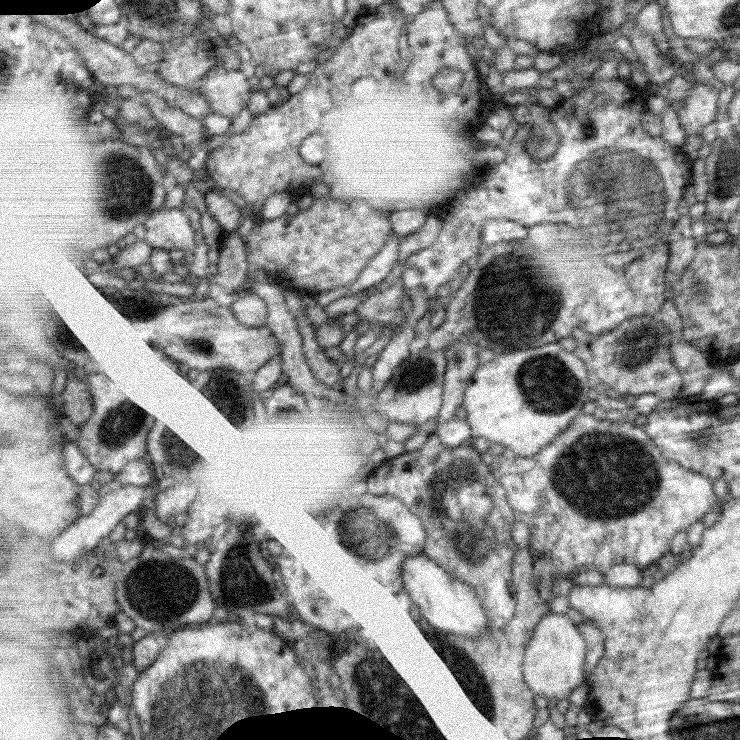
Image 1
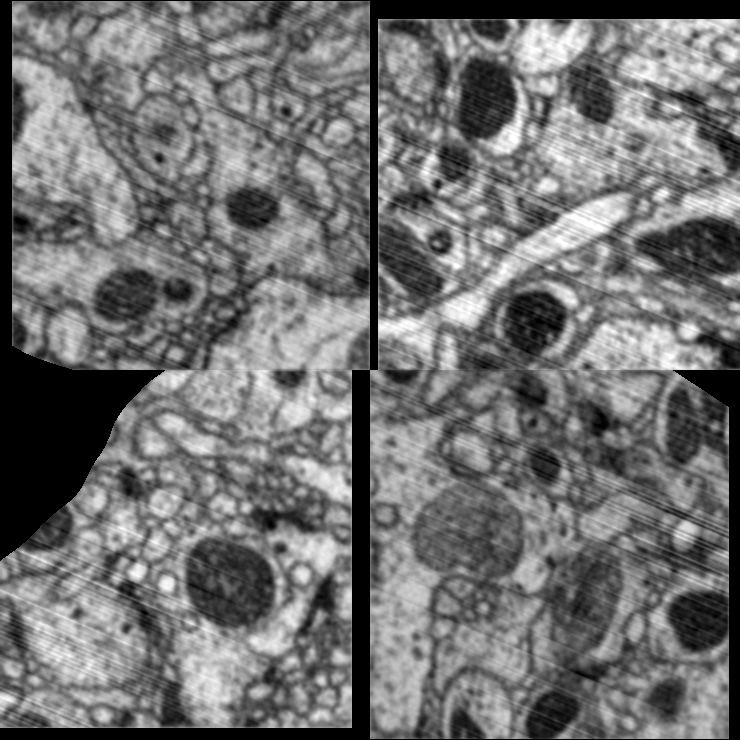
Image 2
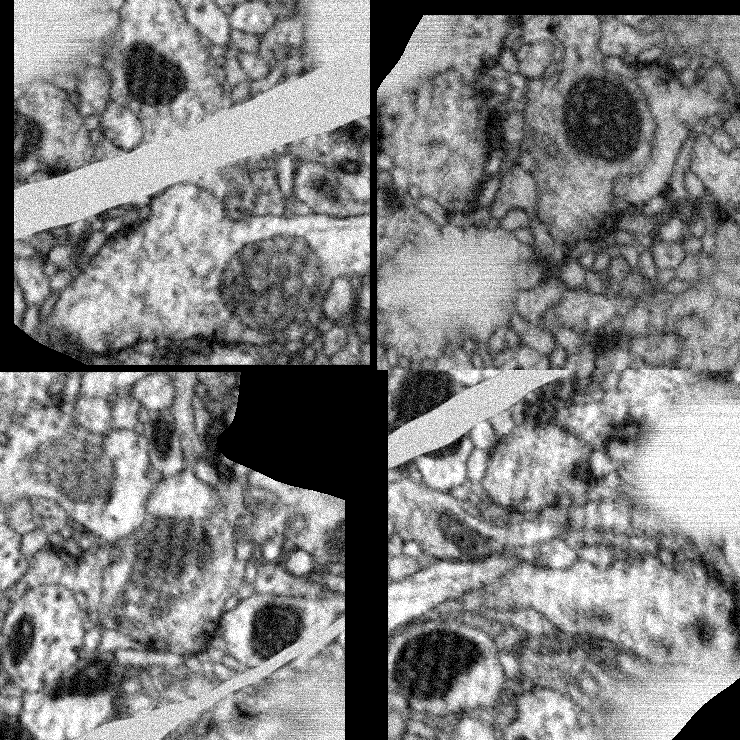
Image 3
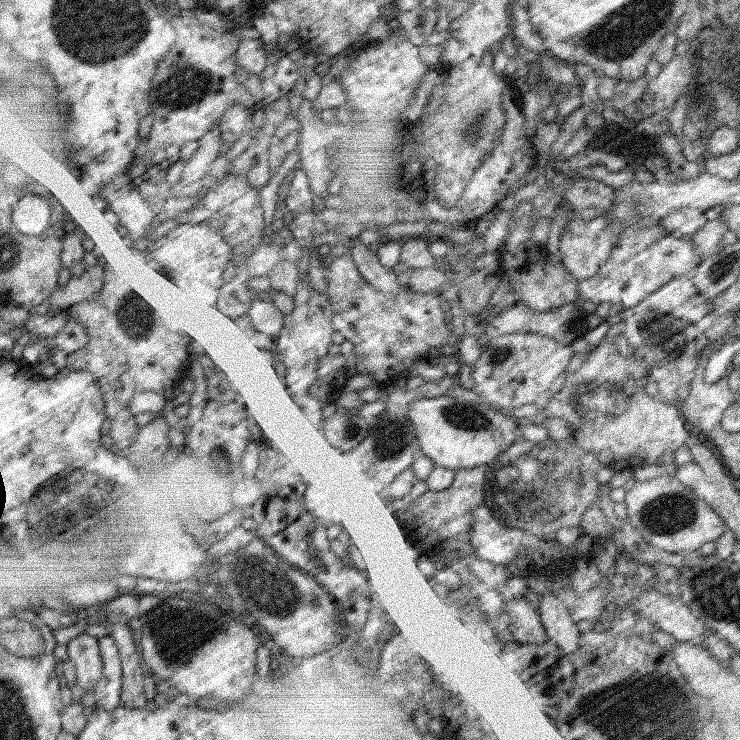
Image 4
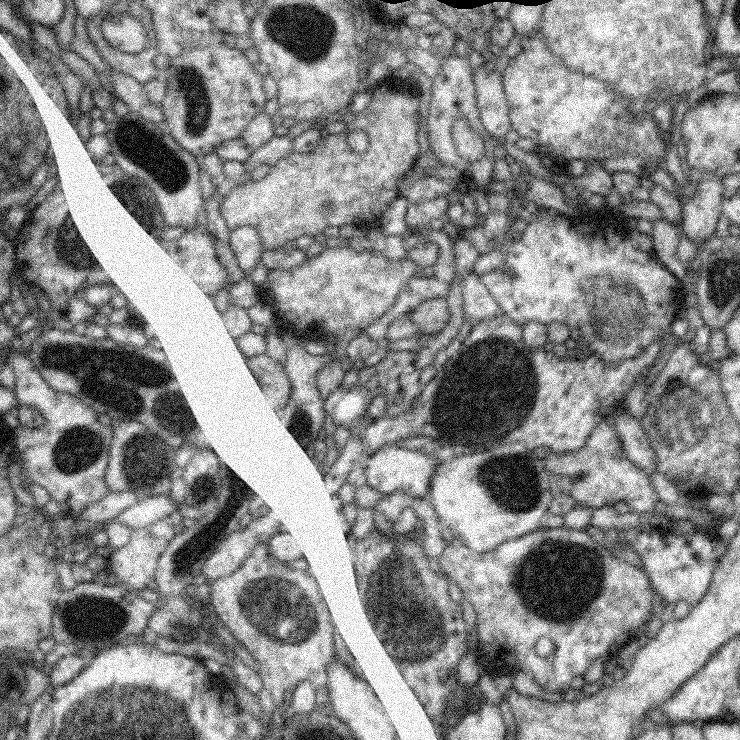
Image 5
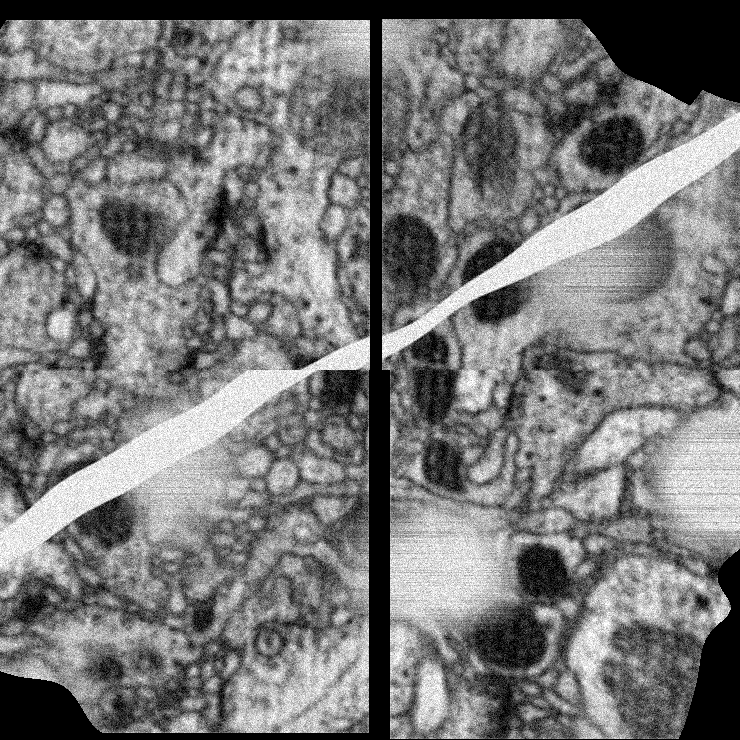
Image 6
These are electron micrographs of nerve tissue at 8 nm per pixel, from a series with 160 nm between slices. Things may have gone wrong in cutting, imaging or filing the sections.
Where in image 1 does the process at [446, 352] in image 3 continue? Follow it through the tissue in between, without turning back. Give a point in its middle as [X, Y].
[118, 188]

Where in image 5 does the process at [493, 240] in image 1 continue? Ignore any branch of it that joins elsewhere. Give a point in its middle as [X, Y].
[479, 304]

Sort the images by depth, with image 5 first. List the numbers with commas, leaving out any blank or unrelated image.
5, 1, 6, 2, 3, 4

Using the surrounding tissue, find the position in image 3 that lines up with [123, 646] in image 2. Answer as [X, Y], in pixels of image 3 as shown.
[484, 165]

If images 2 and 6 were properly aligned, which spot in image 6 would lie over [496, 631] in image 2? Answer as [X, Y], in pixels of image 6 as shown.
[409, 205]

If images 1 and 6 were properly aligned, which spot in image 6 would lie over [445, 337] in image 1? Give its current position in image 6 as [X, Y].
[414, 356]

